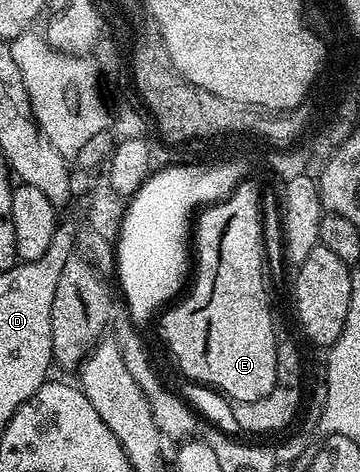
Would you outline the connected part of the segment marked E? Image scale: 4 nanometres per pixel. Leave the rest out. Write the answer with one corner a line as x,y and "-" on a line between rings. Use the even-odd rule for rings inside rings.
242,181
228,198
204,207
196,215
195,274
196,270
193,291
189,295
186,293
160,315
161,334
178,368
189,380
210,387
233,402
259,400
259,396
267,396
267,392
278,385
276,334
273,331
275,319
269,311
269,294
265,291
265,258
261,255
261,194
255,183

